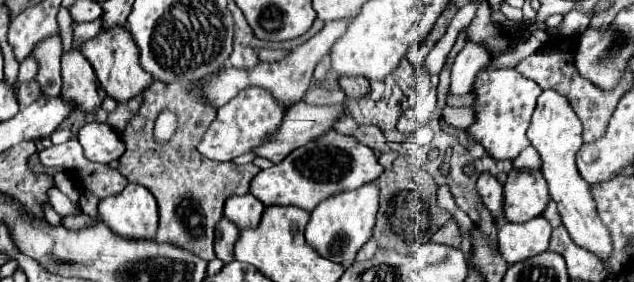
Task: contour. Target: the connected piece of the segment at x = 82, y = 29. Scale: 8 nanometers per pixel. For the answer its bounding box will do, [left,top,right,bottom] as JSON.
[72,16,102,50]

